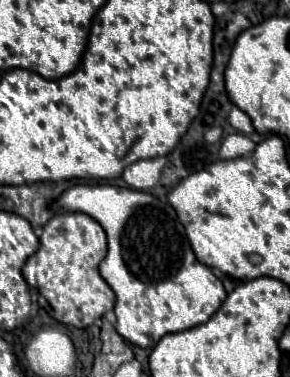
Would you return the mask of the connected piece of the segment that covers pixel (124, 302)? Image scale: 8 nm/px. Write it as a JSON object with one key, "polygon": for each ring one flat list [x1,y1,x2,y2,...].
{"polygon":[[76,184,72,188,66,188,58,196,50,204,50,210,82,212,92,216,104,228,108,236,108,254,100,262,100,274,116,294,116,306,114,306,114,312,118,318,116,332,120,332,124,340,140,348,152,348,164,334,182,332,192,326,208,322,210,316,224,302,226,290,222,282,214,276,214,272,208,266,196,260,174,208,170,204,160,202,156,196,142,190,132,190,132,188,112,186,112,184,96,184,96,186]]}

